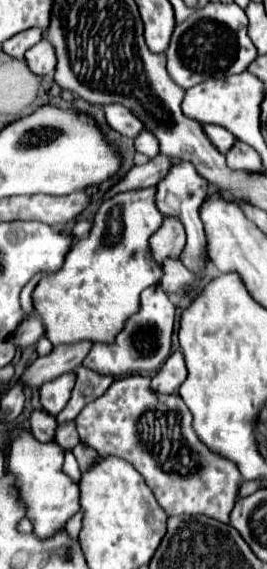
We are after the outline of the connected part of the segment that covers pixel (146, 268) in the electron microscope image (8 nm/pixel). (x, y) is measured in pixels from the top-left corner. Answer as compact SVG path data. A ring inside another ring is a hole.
M155 186L115 194L101 204L89 238L77 240L63 268L43 276L33 290L33 306L43 318L53 346L79 340L115 340L127 318L141 310L139 294L149 286L157 286L163 276L149 248L149 238L161 224L163 214L155 204Z

